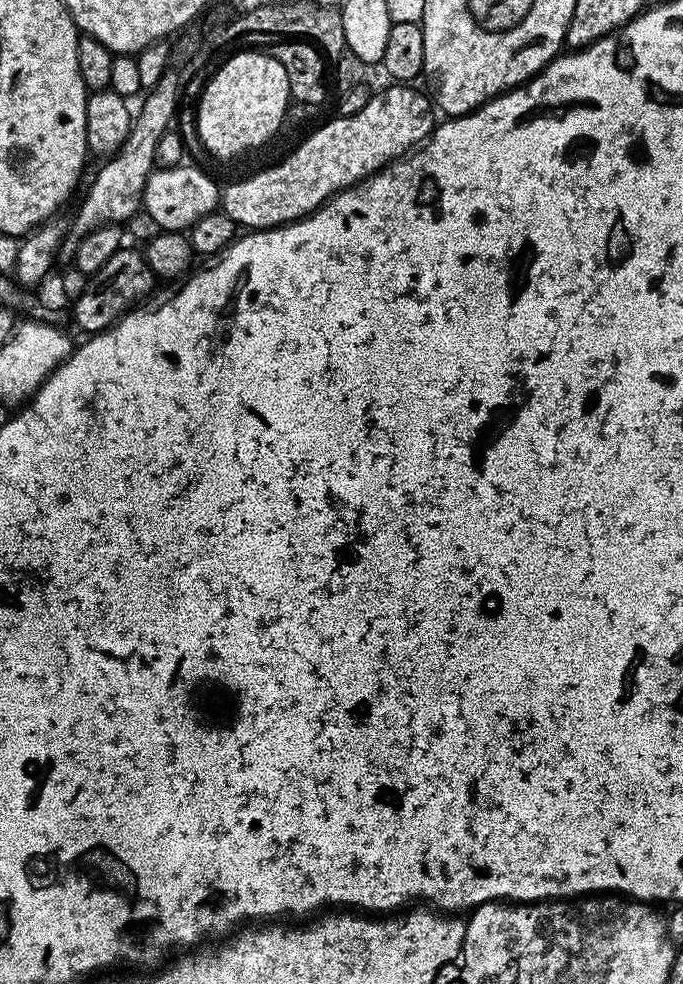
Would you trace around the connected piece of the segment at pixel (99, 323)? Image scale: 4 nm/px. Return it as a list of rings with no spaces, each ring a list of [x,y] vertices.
[[[122,246],[114,258],[106,258],[106,266],[87,277],[85,289],[76,300],[71,301],[72,320],[83,334],[95,334],[111,328],[127,312],[143,305],[149,299],[152,287],[158,284],[158,277],[152,273],[152,267],[144,258],[143,251],[136,252],[129,246]]]

